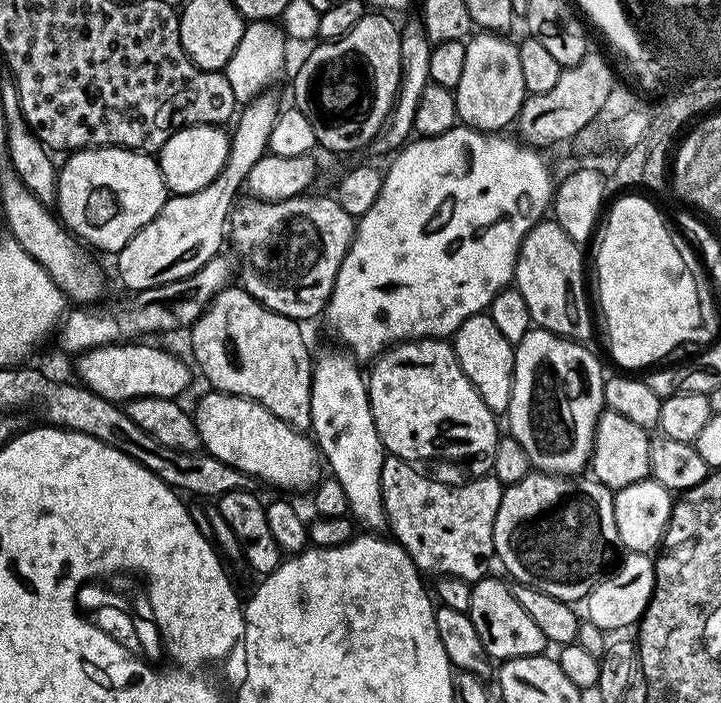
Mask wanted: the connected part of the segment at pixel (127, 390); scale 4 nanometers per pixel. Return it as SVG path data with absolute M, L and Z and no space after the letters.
M125 342L107 344L81 352L75 357L79 383L94 394L107 400L127 402L134 398L170 398L183 397L188 383L192 380L193 369L187 359L179 360L172 352L164 348L155 348L152 342Z

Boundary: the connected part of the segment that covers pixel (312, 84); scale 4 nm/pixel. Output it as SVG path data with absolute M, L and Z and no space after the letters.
M365 14L352 29L346 34L342 34L336 40L325 40L317 43L317 48L305 58L300 64L300 69L296 72L296 77L292 80L292 100L291 103L302 114L306 114L306 118L310 122L310 126L314 126L314 138L317 145L328 152L356 152L359 148L367 149L371 145L372 140L378 135L380 129L384 127L384 122L392 113L392 105L396 102L396 91L400 85L400 28L391 20L391 15L376 14L380 16L372 16Z

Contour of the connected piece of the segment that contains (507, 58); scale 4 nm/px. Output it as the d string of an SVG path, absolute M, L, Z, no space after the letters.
M480 30L466 43L462 79L454 90L456 118L465 128L479 128L481 132L499 133L513 123L524 104L524 75L520 49L508 44L508 36L495 31Z

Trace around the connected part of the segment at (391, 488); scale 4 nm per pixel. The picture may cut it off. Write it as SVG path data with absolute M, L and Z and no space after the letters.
M391 454L383 462L383 508L386 510L388 528L393 539L402 545L416 568L425 575L458 577L471 584L483 580L489 575L490 564L495 559L494 519L501 506L504 485L491 474L469 479L470 482L466 484L448 484L420 474L415 468L417 467L411 461Z

